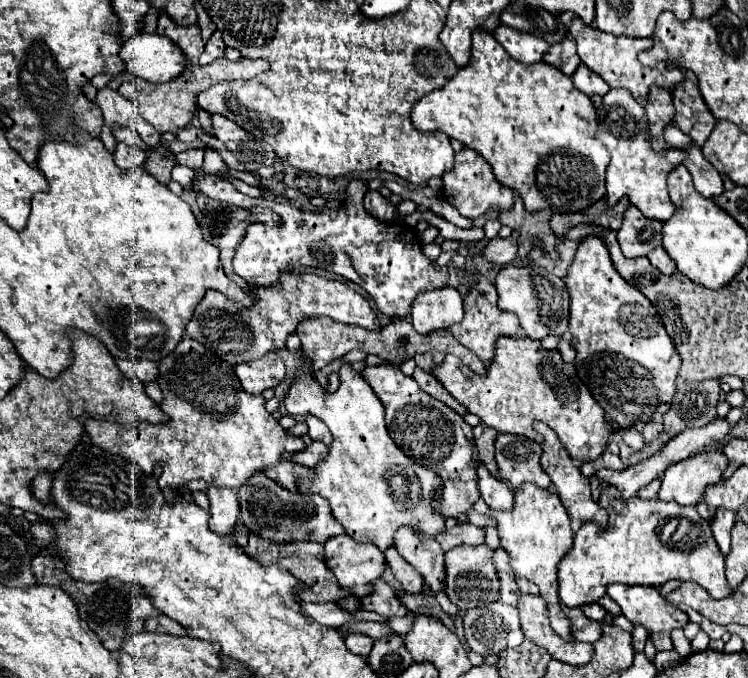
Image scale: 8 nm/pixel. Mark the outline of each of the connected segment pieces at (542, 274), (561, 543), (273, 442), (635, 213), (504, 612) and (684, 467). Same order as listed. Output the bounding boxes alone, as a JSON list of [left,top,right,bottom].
[[495,266,569,338],[487,484,573,638],[83,336,305,490],[617,204,661,258],[463,600,523,654],[659,450,727,506]]

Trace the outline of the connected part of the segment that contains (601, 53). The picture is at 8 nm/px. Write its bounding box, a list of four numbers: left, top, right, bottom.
[569,16,655,104]

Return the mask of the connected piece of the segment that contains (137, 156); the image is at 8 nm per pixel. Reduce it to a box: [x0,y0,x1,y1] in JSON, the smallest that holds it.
[113,142,147,170]

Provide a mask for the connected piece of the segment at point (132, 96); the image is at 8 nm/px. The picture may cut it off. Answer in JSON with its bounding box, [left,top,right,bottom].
[119,58,269,132]

